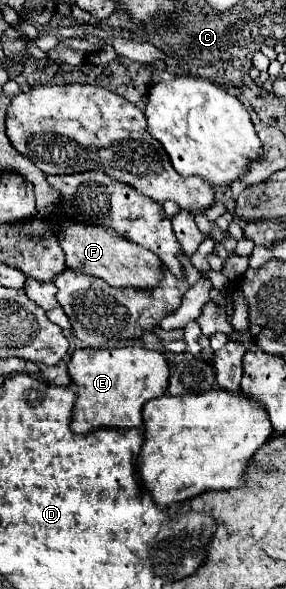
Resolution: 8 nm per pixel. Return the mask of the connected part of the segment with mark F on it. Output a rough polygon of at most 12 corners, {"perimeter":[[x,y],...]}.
{"perimeter":[[61,221],[67,267],[155,289],[155,253],[111,229]]}

